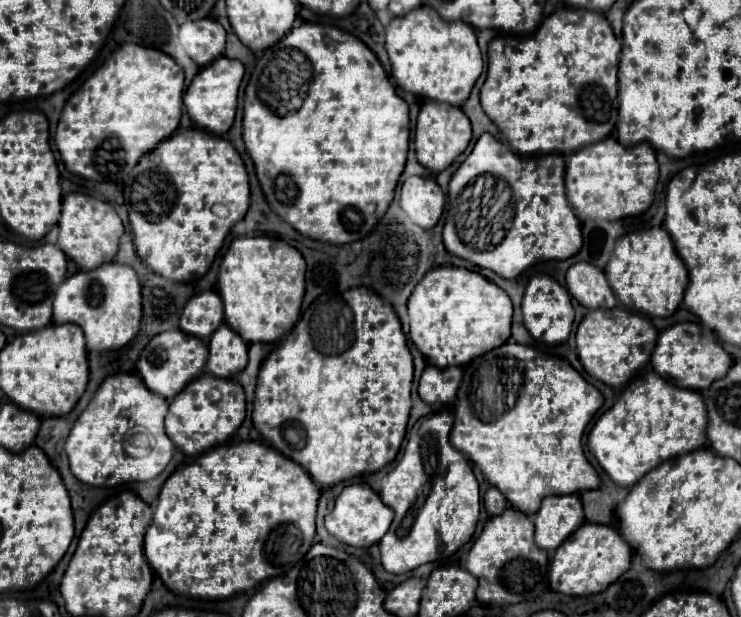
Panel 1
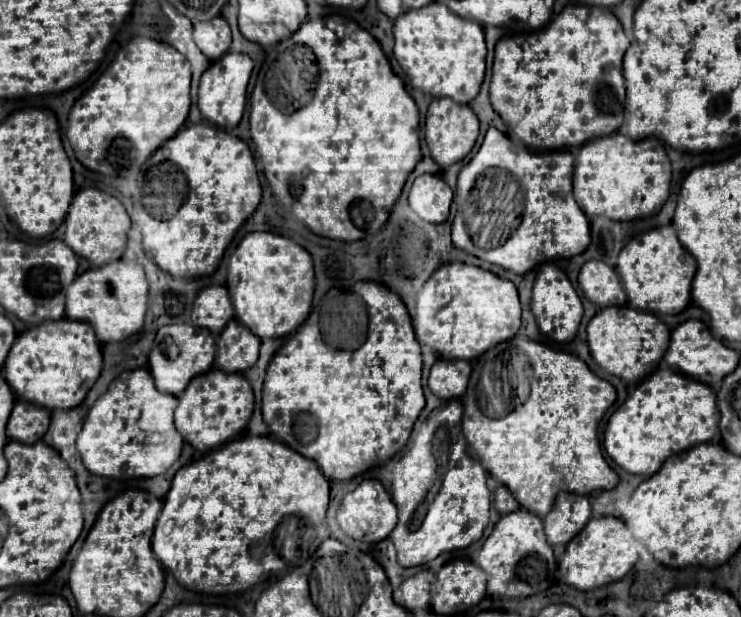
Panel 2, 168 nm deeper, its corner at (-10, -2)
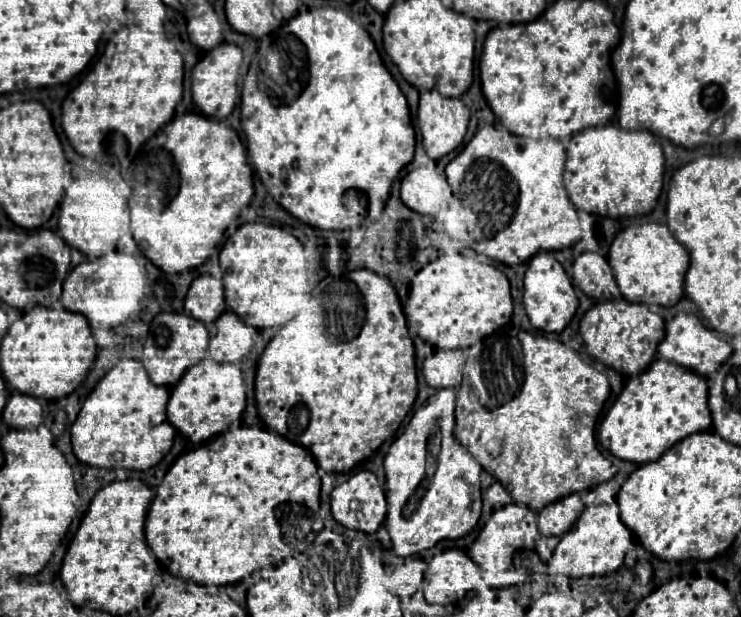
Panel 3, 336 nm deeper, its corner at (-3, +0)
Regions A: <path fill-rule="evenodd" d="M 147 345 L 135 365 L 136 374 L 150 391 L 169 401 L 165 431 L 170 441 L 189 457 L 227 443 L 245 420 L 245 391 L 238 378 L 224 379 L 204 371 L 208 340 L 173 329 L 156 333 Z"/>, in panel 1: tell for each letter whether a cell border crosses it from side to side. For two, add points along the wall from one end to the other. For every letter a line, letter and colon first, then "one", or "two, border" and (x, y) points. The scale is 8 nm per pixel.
A: two, border (204, 371), (191, 379), (170, 401)

